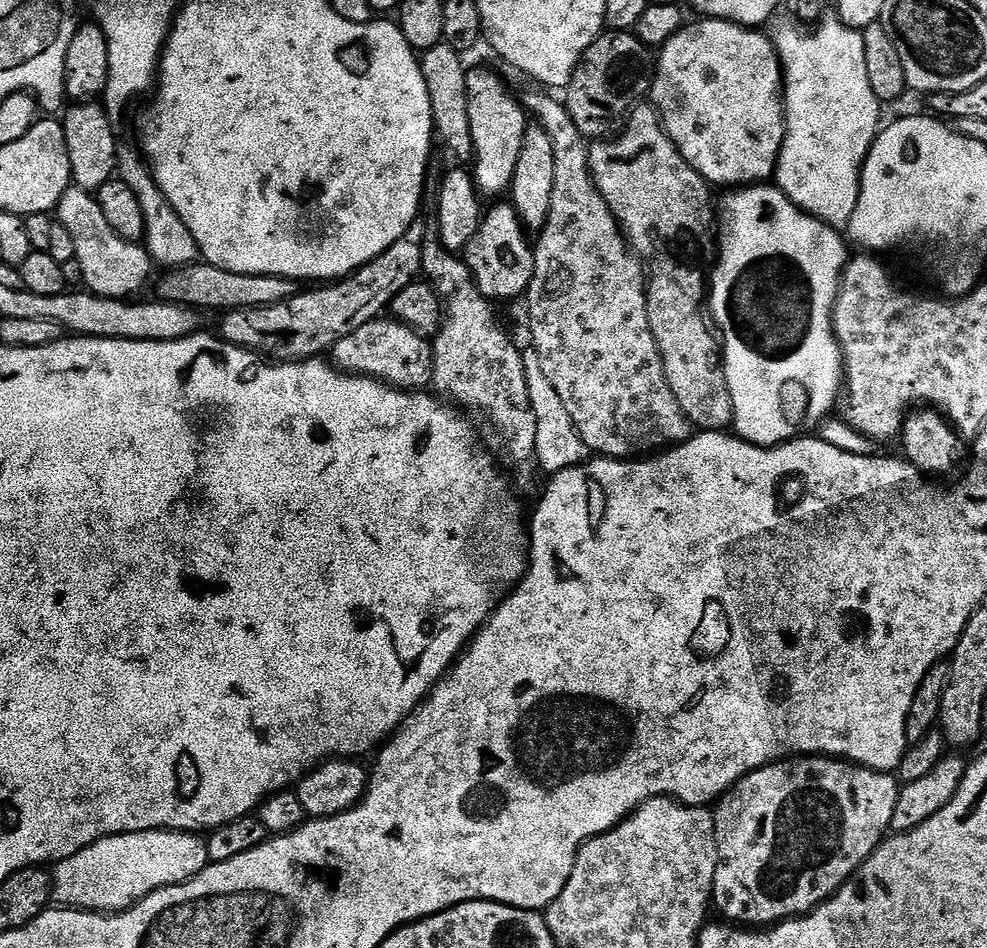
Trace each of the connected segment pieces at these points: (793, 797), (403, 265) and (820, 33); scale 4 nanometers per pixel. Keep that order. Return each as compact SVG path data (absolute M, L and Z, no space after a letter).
M797 756L786 760L777 760L774 764L767 764L741 778L733 788L729 788L720 797L714 808L716 818L716 845L718 846L718 866L714 874L712 898L714 908L721 912L723 919L735 922L740 926L771 926L779 924L781 920L790 920L797 916L805 916L813 908L823 904L832 897L857 870L868 861L870 854L889 835L894 806L898 802L901 785L895 775L886 772L875 772L869 768L862 768L846 760L831 756Z
M417 218L390 250L362 266L351 276L323 286L312 286L309 292L297 291L295 296L265 308L234 310L223 313L219 335L227 343L255 352L276 362L311 360L331 353L332 347L342 338L354 334L358 326L377 319L383 310L391 309L394 298L406 290L406 286L417 283L422 272L422 246L430 232Z
M838 18L828 19L821 19L811 30L805 30L795 23L792 23L793 25L784 24L777 30L776 36L774 35L780 67L784 69L784 141L782 142L780 157L776 163L774 180L780 191L785 192L790 198L790 202L797 204L802 211L808 212L822 222L826 222L832 228L844 230L851 225L854 210L860 207L860 172L864 168L864 160L868 157L872 143L876 141L882 127L882 119L880 120L882 102L874 94L874 89L870 87L870 78L866 75L866 46L864 45L863 31L846 26Z

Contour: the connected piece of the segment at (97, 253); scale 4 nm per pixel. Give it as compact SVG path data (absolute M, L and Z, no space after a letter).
M75 186L68 187L56 203L54 216L59 224L66 226L66 234L70 234L74 241L76 261L82 266L82 284L87 291L114 300L128 300L139 297L136 295L140 288L147 286L148 279L150 284L154 265L147 248L123 240L110 230L110 222L103 217L102 208L93 193Z

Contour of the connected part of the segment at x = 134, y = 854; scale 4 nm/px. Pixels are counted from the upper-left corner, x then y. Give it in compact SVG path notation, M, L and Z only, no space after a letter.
M161 830L104 836L55 865L51 873L52 900L57 905L85 912L124 912L154 890L186 882L208 865L207 843L190 832Z

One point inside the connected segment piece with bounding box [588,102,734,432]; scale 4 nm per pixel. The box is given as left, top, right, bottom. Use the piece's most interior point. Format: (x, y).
(664, 207)

